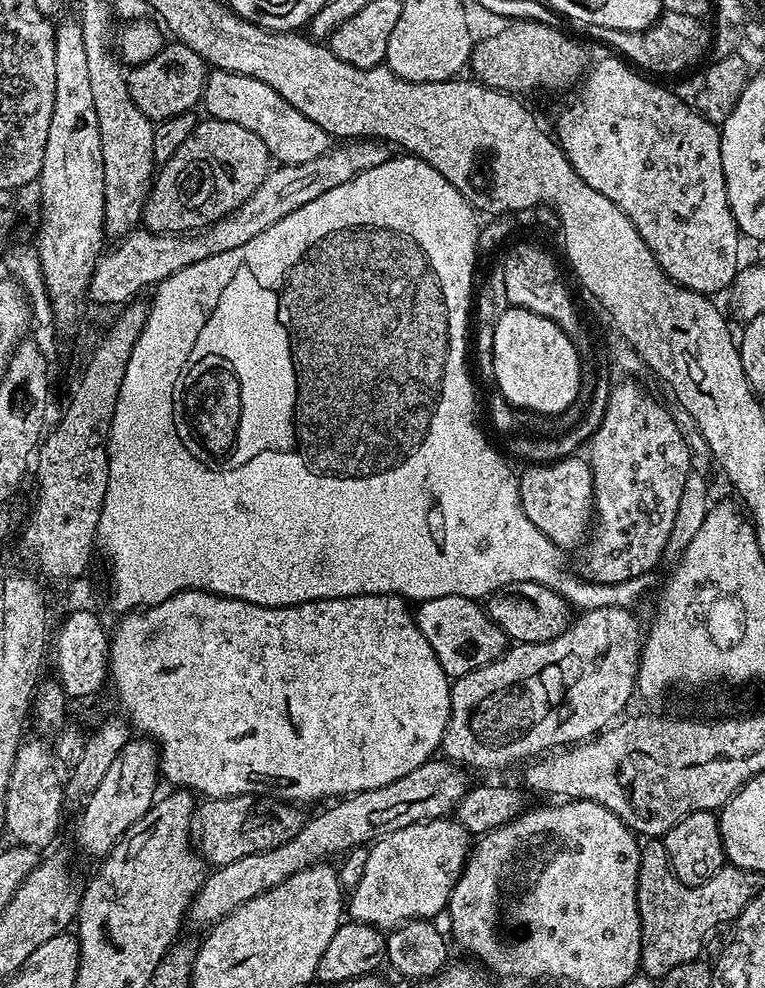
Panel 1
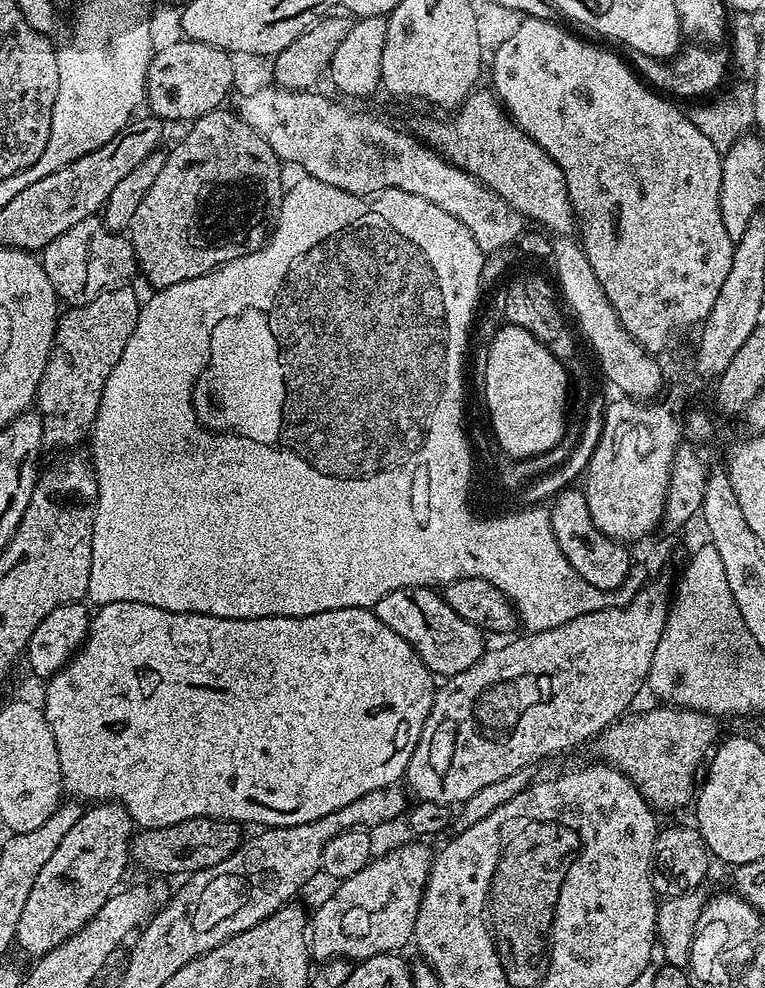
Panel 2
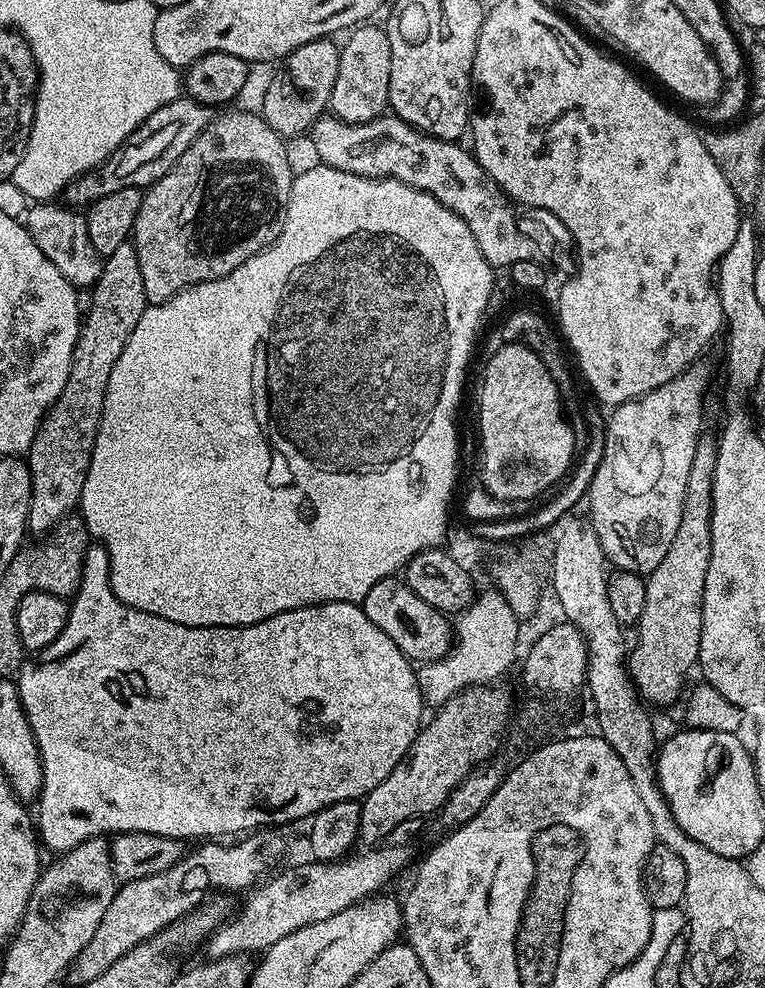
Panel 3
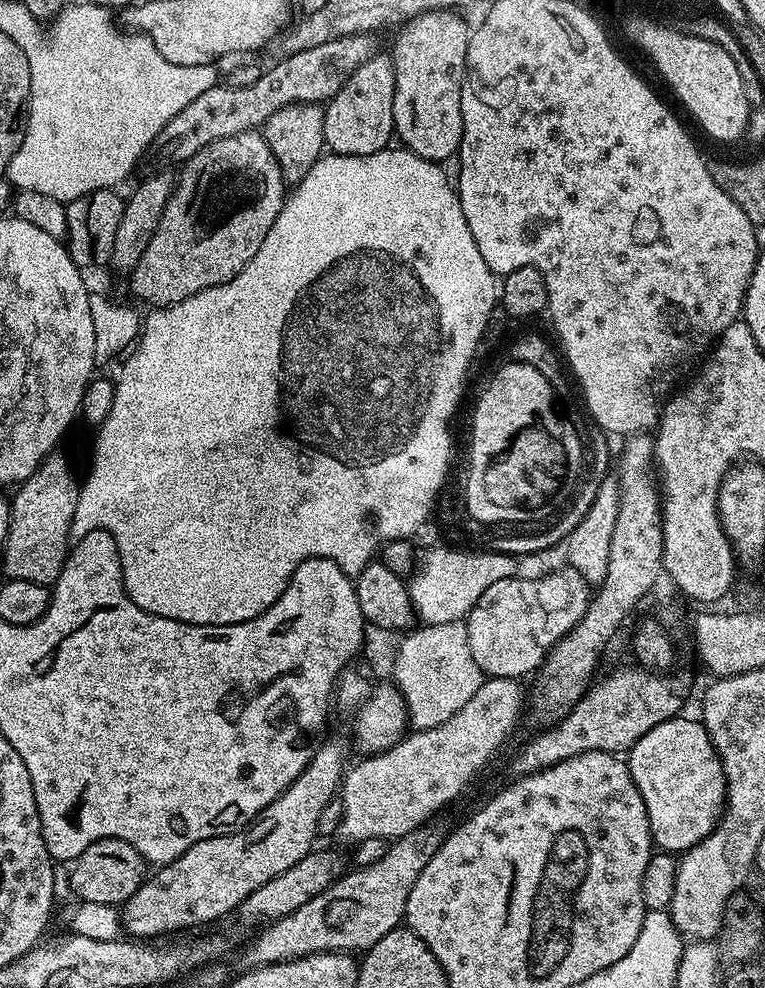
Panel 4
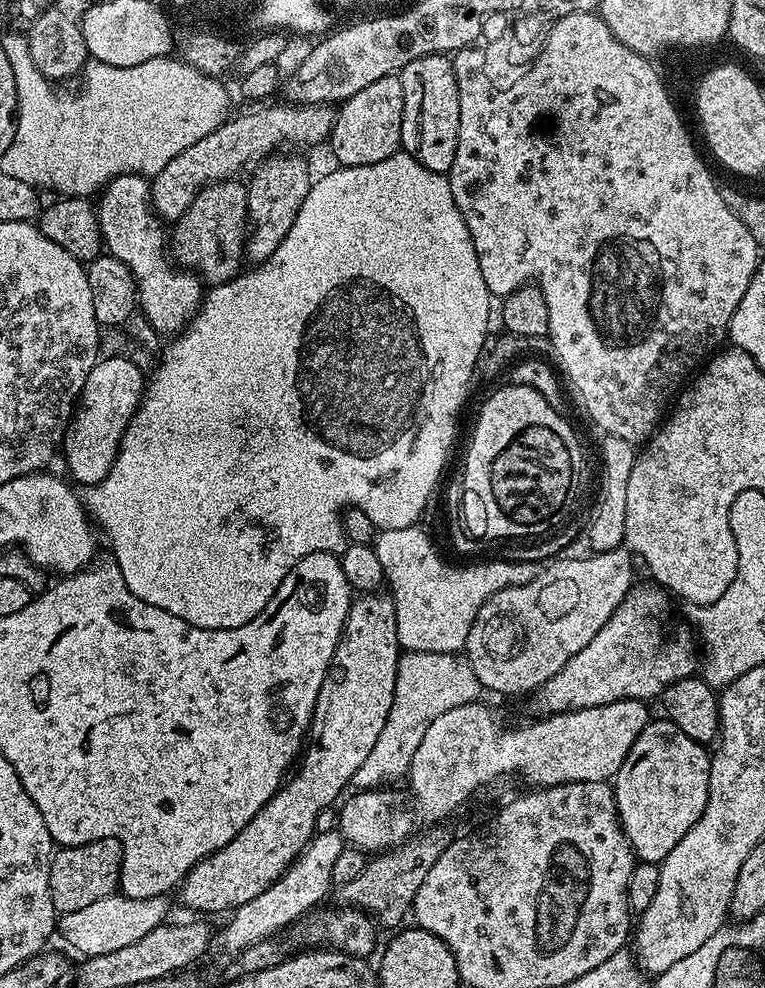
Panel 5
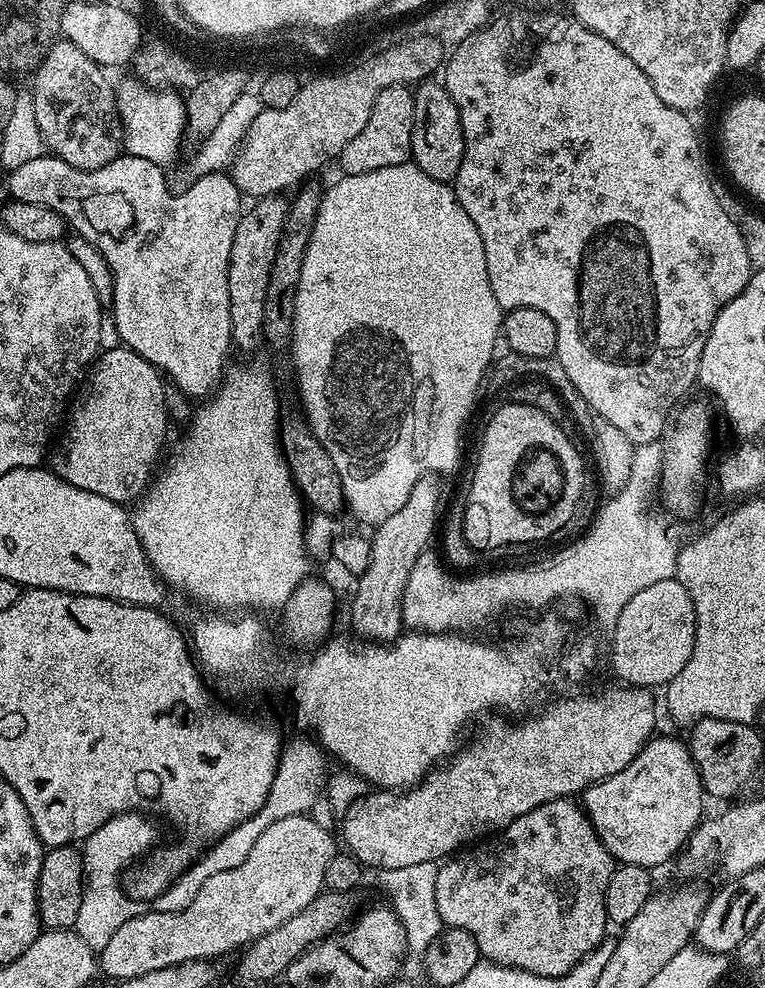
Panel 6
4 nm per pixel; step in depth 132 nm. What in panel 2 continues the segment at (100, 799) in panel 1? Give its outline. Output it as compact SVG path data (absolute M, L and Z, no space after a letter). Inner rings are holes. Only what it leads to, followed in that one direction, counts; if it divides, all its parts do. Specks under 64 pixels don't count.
M96 802L85 807L78 822L74 822L66 838L58 842L58 850L54 850L53 856L38 873L18 922L15 947L31 958L39 958L86 926L86 922L102 910L112 893L121 887L120 879L130 868L133 835L130 814L120 804Z

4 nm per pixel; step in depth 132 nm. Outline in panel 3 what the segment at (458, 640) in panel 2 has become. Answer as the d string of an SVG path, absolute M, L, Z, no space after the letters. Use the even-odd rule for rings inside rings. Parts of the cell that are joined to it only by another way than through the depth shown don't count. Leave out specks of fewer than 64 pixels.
M396 576L374 582L370 594L366 594L362 601L362 607L366 618L370 618L370 622L374 622L374 626L378 626L378 630L382 630L382 634L386 634L386 638L390 638L390 642L394 642L394 646L413 662L438 660L447 655L454 643L454 628L449 617L422 602L409 585Z

